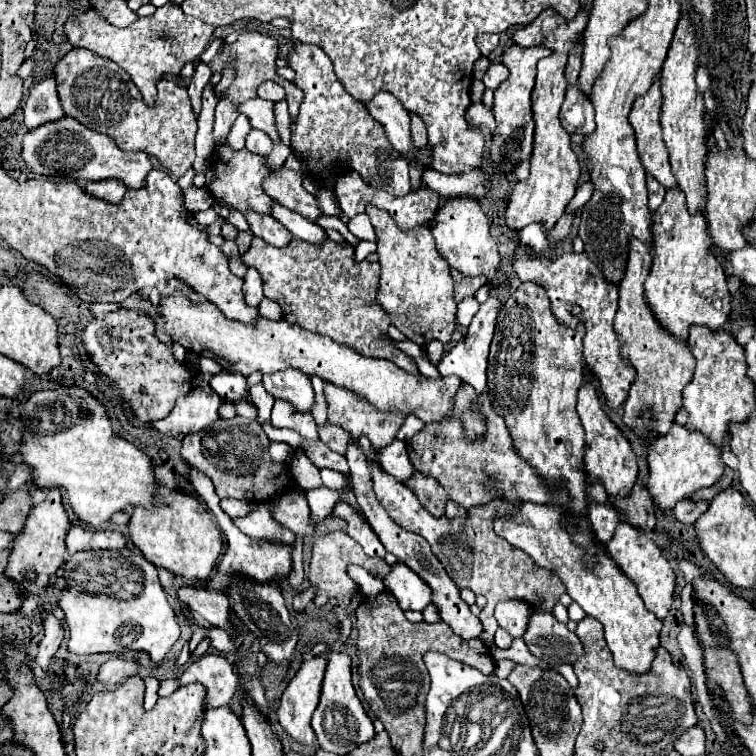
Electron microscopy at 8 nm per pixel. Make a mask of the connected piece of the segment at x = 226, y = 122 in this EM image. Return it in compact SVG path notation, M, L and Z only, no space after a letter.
M223 98L219 100L217 108L215 108L215 128L213 128L213 136L215 136L215 142L217 146L223 144L227 140L227 134L235 122L235 118L239 116L239 110L237 110L237 102L229 100L229 98Z

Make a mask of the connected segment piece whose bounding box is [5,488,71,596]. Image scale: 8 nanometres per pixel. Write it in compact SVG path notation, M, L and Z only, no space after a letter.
M51 488L47 492L47 498L33 506L23 532L13 542L9 564L5 568L7 576L11 576L17 582L23 582L23 586L27 586L27 596L39 596L41 588L49 586L49 576L63 566L63 562L65 562L63 554L67 552L65 536L67 536L69 528L71 528L71 520L63 506L61 492L57 488Z

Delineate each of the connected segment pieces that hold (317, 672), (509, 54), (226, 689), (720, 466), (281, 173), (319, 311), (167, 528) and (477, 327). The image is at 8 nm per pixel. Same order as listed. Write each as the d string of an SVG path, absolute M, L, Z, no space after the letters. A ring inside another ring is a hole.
M325 654L305 658L303 666L299 668L299 672L297 672L295 678L289 682L289 686L285 688L285 692L283 692L283 696L281 696L281 704L279 704L279 710L277 710L279 724L283 726L283 730L285 730L291 738L295 738L295 740L301 742L301 744L315 744L315 740L317 740L317 738L315 738L315 732L313 732L313 728L311 728L311 716L313 716L313 710L315 710L317 704L319 704L325 668L327 668L327 656L325 656Z
M513 44L505 50L503 62L509 68L509 78L495 90L495 102L493 102L493 116L497 122L495 132L491 134L489 144L489 162L501 176L513 174L515 166L523 160L531 158L533 152L533 110L531 110L531 92L535 88L535 76L537 76L537 60L551 54L551 50L543 46L531 46L523 48L519 44Z
M205 654L179 676L179 686L201 682L207 686L207 708L227 706L235 694L235 668L219 654Z
M673 422L669 434L657 438L649 446L647 460L649 460L647 490L651 492L653 502L663 510L671 510L675 502L689 498L695 490L703 486L713 486L725 470L721 448L715 446L705 434L699 434L699 430L689 430L687 426L677 422Z
M289 168L275 170L271 178L265 182L267 194L271 194L279 204L287 206L289 210L299 212L303 218L315 222L319 216L323 216L317 196L307 192L303 188L303 180L299 180L299 172L293 172Z
M253 238L251 248L243 254L243 262L261 274L265 296L281 304L287 322L329 336L339 344L359 350L359 354L393 360L409 374L419 374L415 360L405 356L387 334L391 320L377 302L381 264L369 260L355 262L351 244L327 240L323 246L315 246L295 238L289 246L275 248L263 238Z
M177 492L165 496L163 500L159 500L159 506L155 510L135 506L135 512L131 514L131 522L129 522L133 544L157 568L165 568L185 578L189 584L205 582L211 576L211 570L215 568L223 552L221 530L211 520L211 514L193 496L185 492Z
M489 296L485 304L481 304L479 312L473 316L473 322L467 328L465 340L461 340L459 344L455 344L439 362L437 370L441 372L441 376L459 376L465 384L471 384L479 394L487 392L487 356L489 356L489 344L493 338L493 330L495 330L495 320L499 314L499 298L497 296Z

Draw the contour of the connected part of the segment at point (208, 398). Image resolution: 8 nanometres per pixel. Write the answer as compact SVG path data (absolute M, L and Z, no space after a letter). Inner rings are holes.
M209 386L193 388L185 396L179 396L171 414L163 420L157 420L153 426L169 434L191 434L201 432L213 422L221 420L219 406L223 400Z

